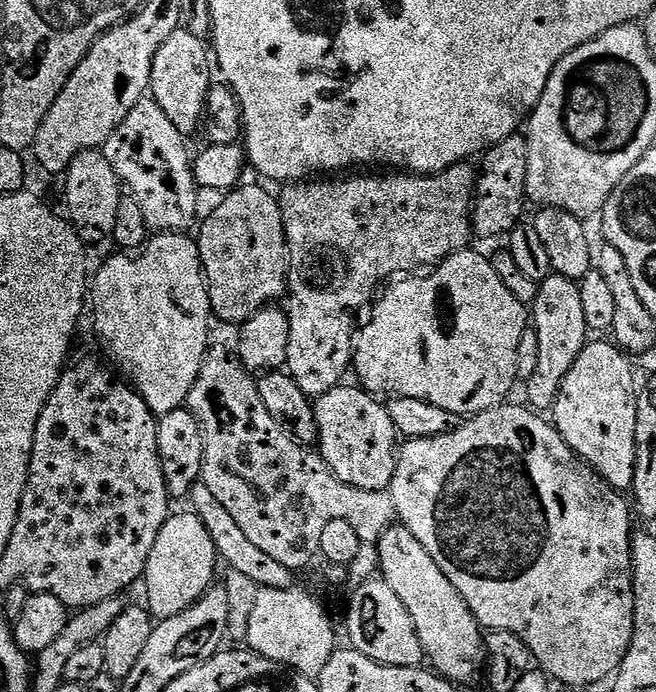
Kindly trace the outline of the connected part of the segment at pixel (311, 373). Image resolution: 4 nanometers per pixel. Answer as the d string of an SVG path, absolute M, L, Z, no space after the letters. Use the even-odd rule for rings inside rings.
M457 166L451 171L443 173L441 176L388 174L392 176L384 176L381 180L376 176L356 176L353 180L340 180L344 178L320 178L315 182L297 183L295 187L293 187L296 189L294 189L285 200L282 200L282 221L284 220L284 230L288 234L288 246L292 250L292 260L290 256L290 279L286 284L290 296L292 292L292 301L286 304L288 321L290 322L290 346L288 347L286 372L308 397L315 398L326 394L331 388L337 387L337 385L343 381L340 379L342 379L347 372L349 375L350 369L354 364L354 328L352 332L352 312L358 311L359 308L366 307L365 309L367 309L369 305L373 303L377 293L381 291L382 286L387 285L393 278L399 277L401 274L415 273L417 270L423 269L420 268L423 264L435 266L439 264L441 260L447 260L453 252L461 251L461 249L465 247L464 239L470 236L470 220L465 213L469 211L469 197L471 197L474 192L474 172L472 176L472 172L468 168L471 167ZM455 204L458 211L465 211L464 216L460 212L448 212Z

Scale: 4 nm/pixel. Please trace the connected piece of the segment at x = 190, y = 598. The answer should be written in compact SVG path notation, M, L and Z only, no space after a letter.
M193 512L173 513L163 524L145 568L149 613L162 621L186 611L213 585L216 564L218 553L202 520Z

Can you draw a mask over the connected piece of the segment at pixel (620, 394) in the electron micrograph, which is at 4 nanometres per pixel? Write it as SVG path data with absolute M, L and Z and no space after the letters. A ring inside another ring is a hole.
M604 338L593 339L580 351L574 366L570 366L556 403L550 409L551 423L555 424L572 451L617 490L631 489L638 480L638 383L631 362L615 343L607 344Z

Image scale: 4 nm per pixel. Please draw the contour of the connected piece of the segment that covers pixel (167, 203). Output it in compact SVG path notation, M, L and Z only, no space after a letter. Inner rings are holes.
M151 98L140 100L126 114L126 118L110 134L103 146L104 157L114 166L123 187L130 191L131 199L140 204L144 223L157 233L184 234L196 220L196 175L192 173L193 157L188 157L186 138L166 118L162 106ZM196 220L196 221L195 221ZM156 228L156 229L155 229Z

